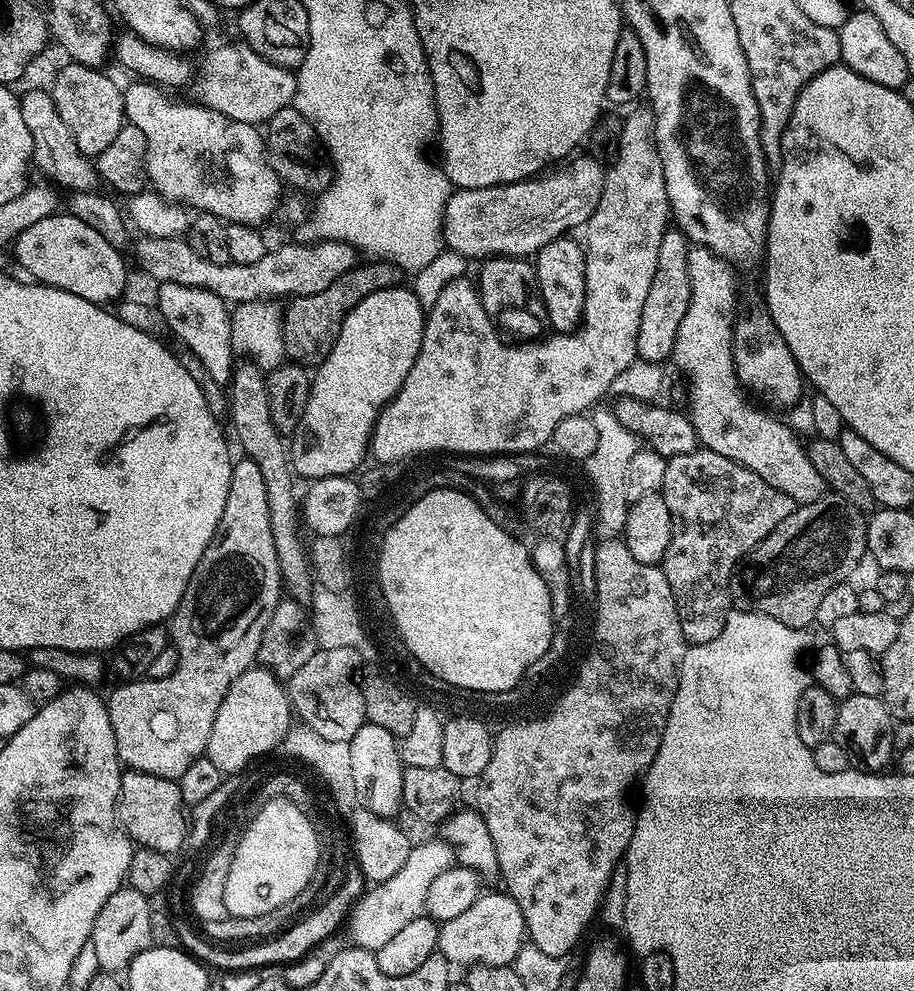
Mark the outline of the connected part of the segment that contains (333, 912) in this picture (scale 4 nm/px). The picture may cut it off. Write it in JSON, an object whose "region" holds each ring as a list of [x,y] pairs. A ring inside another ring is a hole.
{"region":[[[327,898],[321,899],[319,903],[315,905],[307,914],[301,915],[295,922],[288,924],[286,928],[277,932],[271,938],[261,939],[259,942],[249,943],[247,946],[221,946],[219,943],[205,938],[199,931],[196,932],[180,932],[178,936],[179,947],[183,948],[189,956],[193,956],[201,964],[207,966],[209,969],[215,970],[215,968],[228,968],[229,973],[235,974],[237,972],[243,972],[245,970],[264,970],[269,966],[280,966],[276,964],[292,964],[295,960],[303,958],[307,952],[312,952],[319,946],[323,940],[328,940],[336,931],[345,927],[348,919],[347,910],[342,904],[332,904]]]}

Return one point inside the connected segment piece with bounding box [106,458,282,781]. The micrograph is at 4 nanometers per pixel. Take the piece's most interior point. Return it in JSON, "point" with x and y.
{"point":[160,725]}

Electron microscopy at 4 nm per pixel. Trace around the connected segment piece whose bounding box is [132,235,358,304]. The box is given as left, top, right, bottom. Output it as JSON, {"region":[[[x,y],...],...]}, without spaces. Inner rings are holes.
{"region":[[[141,235],[133,243],[134,254],[141,268],[158,284],[166,282],[181,283],[182,286],[198,286],[199,289],[210,290],[224,299],[225,303],[237,304],[256,300],[278,300],[278,297],[290,298],[294,295],[309,296],[310,293],[318,293],[332,285],[334,281],[345,273],[357,267],[358,253],[354,246],[337,240],[315,241],[313,244],[295,242],[278,248],[269,249],[258,262],[252,263],[226,263],[216,264],[201,258],[195,253],[194,248],[183,237],[154,238],[153,236]]]}

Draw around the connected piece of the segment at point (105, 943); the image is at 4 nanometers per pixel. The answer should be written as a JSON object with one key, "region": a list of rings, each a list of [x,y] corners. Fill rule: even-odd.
{"region":[[[121,886],[114,894],[110,894],[110,898],[106,898],[106,906],[102,906],[102,910],[98,910],[98,918],[94,918],[90,941],[90,954],[92,952],[96,959],[95,967],[99,971],[123,973],[135,956],[142,954],[142,950],[153,947],[151,909],[149,897],[127,886]]]}

